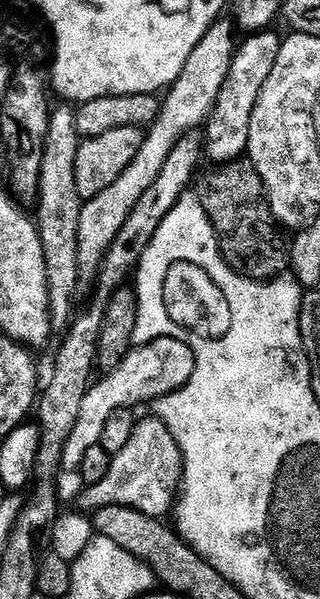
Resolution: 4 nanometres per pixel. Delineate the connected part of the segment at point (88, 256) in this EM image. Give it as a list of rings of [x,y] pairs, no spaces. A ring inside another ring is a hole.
[[[221,17],[212,24],[202,41],[198,41],[194,53],[190,53],[190,61],[186,61],[186,69],[182,69],[178,81],[163,96],[160,116],[147,128],[142,149],[138,149],[138,157],[134,157],[130,169],[126,169],[126,173],[122,173],[122,177],[118,177],[118,181],[114,181],[114,185],[104,189],[98,197],[84,203],[82,217],[79,218],[83,272],[98,271],[114,237],[118,237],[122,225],[126,225],[126,217],[134,213],[134,205],[138,205],[138,201],[142,201],[142,193],[158,181],[158,173],[162,173],[162,165],[166,165],[166,157],[170,157],[176,142],[189,131],[197,130],[212,113],[235,59],[238,48],[236,31],[237,24],[227,17]]]

